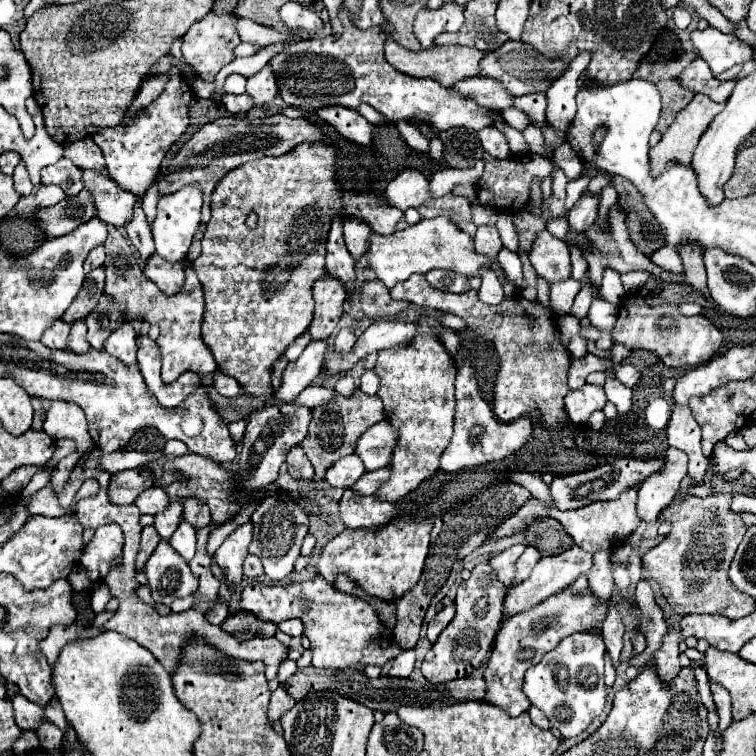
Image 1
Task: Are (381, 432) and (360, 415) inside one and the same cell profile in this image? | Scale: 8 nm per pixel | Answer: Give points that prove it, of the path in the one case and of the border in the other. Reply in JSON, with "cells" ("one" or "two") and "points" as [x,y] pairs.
{"cells":"two","points":[[354,453],[354,445],[356,445],[357,440],[371,426],[385,419]]}

